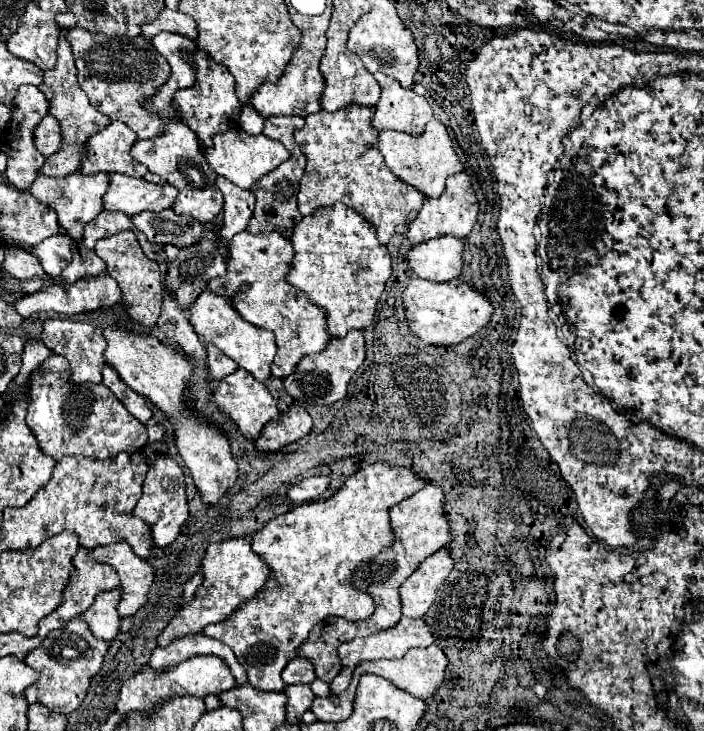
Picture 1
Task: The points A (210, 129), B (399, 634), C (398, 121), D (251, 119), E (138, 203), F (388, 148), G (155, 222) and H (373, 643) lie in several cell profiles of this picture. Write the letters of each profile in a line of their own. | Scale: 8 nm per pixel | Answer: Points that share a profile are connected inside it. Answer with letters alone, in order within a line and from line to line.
A
B H
C
D
E
F
G

